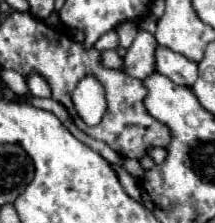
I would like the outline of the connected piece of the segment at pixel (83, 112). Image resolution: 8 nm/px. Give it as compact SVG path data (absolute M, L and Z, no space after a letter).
M85 77L73 91L73 103L87 125L99 125L103 113L107 111L103 85L99 85L95 77Z

